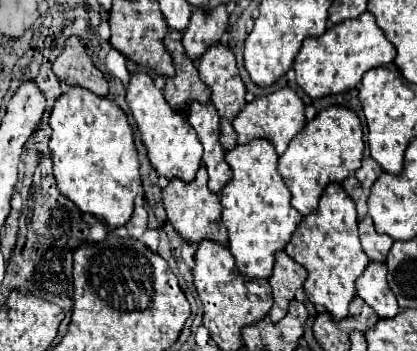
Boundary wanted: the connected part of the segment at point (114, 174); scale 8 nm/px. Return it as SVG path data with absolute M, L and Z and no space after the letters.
M74 85L56 99L50 127L50 151L60 193L74 201L82 213L92 213L110 229L124 225L132 217L134 197L140 193L140 161L126 113L112 99L96 97L92 91Z

